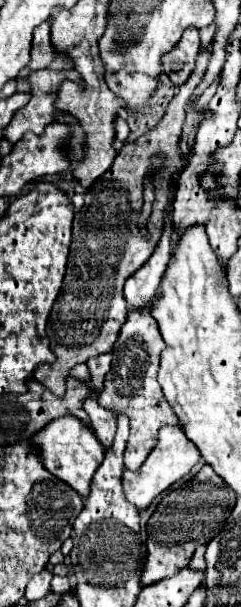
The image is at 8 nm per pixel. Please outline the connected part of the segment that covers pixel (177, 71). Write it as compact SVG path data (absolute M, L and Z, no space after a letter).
M191 26L187 28L187 32L183 32L179 44L171 52L167 52L167 56L163 56L163 70L177 86L181 86L193 72L199 50L201 50L199 30Z

